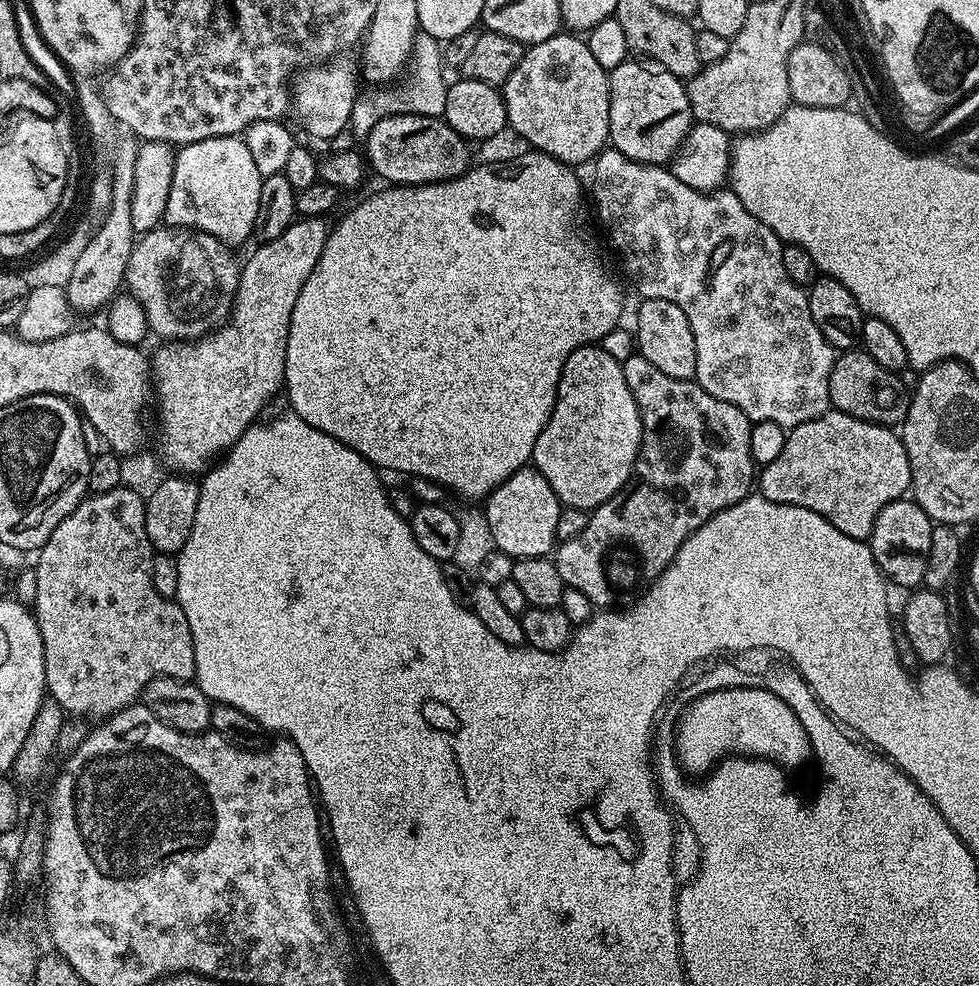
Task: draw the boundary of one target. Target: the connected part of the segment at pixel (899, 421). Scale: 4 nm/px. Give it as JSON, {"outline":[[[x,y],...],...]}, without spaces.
{"outline":[[[841,351],[830,370],[831,407],[871,424],[903,425],[908,413],[910,392],[907,387],[904,389],[900,379],[897,373],[878,366],[878,362],[874,362],[866,351]]]}

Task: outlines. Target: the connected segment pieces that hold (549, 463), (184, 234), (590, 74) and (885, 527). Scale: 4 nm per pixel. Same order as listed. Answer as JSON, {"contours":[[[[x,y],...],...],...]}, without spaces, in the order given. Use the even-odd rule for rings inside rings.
{"contours":[[[[602,346],[579,348],[566,358],[566,366],[562,366],[554,410],[542,434],[538,434],[538,442],[534,442],[531,463],[540,471],[542,478],[550,482],[550,490],[554,490],[563,507],[591,510],[621,491],[628,479],[633,479],[643,433],[634,394],[630,386],[626,386],[623,363],[610,358]]],[[[161,226],[135,241],[124,275],[127,291],[146,310],[148,327],[164,342],[182,342],[213,331],[214,324],[200,320],[216,308],[220,322],[227,321],[240,281],[241,261],[231,247],[195,228]]],[[[557,34],[546,42],[531,45],[522,62],[514,66],[514,74],[502,86],[508,128],[516,131],[537,152],[545,152],[569,166],[595,161],[604,151],[610,137],[610,90],[608,73],[591,56],[587,43],[576,34]]],[[[911,498],[895,500],[878,510],[878,518],[874,518],[870,547],[885,581],[893,585],[896,583],[898,587],[908,588],[907,590],[916,590],[923,585],[933,527],[934,521]]]]}

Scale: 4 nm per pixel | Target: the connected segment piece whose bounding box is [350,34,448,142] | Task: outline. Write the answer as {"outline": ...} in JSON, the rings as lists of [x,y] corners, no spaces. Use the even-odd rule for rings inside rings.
{"outline":[[[417,35],[416,41],[412,43],[410,55],[412,80],[402,83],[400,88],[392,86],[387,90],[368,90],[372,92],[366,93],[365,96],[364,93],[357,95],[350,121],[350,131],[357,141],[367,141],[370,130],[374,130],[374,126],[383,116],[393,115],[394,110],[415,112],[417,116],[437,115],[438,98],[442,98],[448,92],[448,85],[443,81],[440,69],[441,45],[441,41],[436,40],[433,36]]]}

